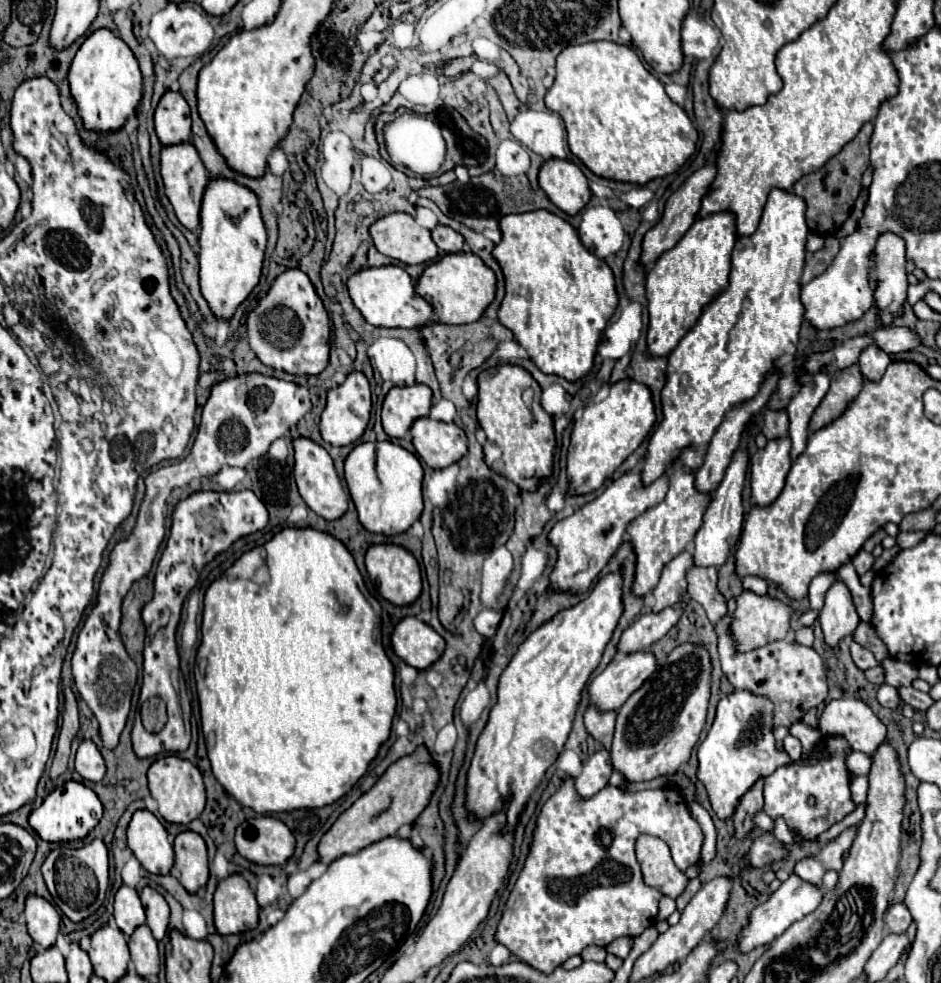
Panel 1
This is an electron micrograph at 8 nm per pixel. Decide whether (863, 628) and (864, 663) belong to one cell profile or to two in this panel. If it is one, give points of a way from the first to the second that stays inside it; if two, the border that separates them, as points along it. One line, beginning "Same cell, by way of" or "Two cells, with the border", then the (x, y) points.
Two cells, with the border (852, 639), (856, 640), (862, 647), (870, 649), (879, 664)

